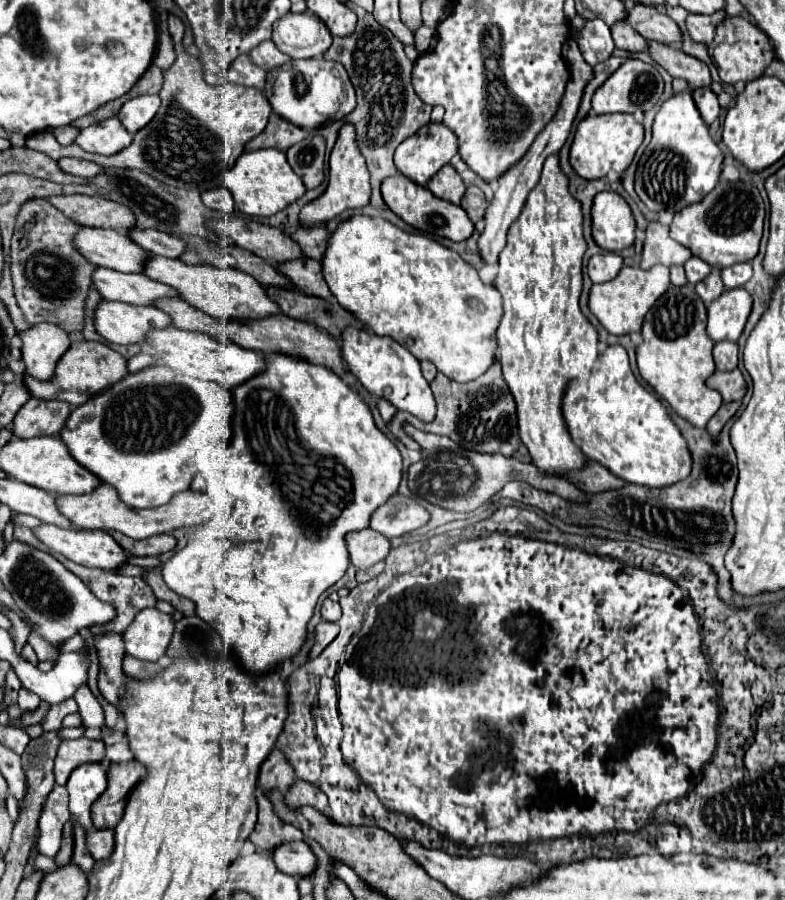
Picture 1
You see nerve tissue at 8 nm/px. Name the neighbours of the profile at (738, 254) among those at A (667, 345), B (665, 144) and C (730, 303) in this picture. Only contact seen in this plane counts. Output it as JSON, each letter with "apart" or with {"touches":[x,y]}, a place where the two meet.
{"A":"apart","B":{"touches":[701,199]},"C":"apart"}

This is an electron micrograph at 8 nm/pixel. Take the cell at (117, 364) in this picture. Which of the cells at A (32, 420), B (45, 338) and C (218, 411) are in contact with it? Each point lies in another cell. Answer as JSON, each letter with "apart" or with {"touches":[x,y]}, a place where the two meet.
{"A":{"touches":[53,399]},"B":{"touches":[54,366]},"C":{"touches":[101,391]}}

